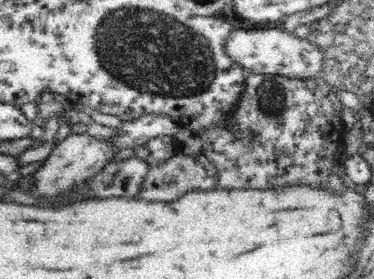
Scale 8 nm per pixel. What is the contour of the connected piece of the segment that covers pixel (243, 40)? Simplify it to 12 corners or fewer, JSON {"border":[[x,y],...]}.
{"border":[[237,29],[225,56],[253,74],[319,77],[302,32]]}

